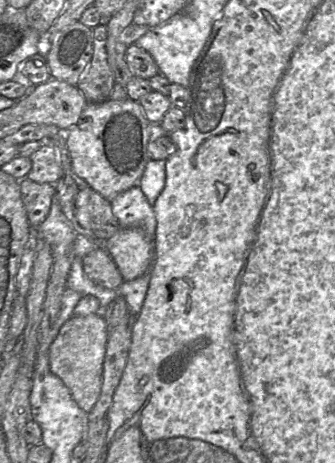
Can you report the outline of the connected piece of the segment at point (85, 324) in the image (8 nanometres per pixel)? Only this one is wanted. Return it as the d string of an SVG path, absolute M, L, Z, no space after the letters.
M94 313L88 316L73 316L62 325L50 345L51 372L64 382L79 406L87 413L93 409L101 392L108 336L103 315Z

